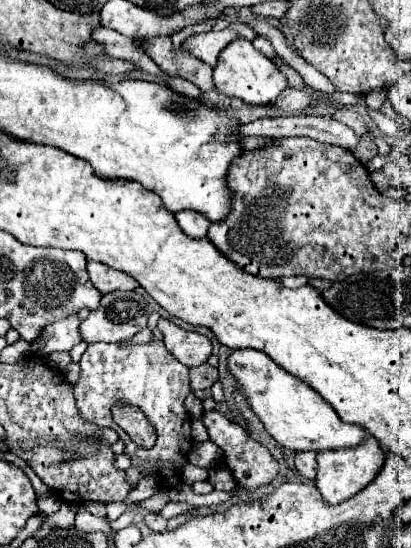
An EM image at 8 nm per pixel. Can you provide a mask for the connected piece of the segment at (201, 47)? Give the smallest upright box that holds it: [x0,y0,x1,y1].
[184,21,256,67]

